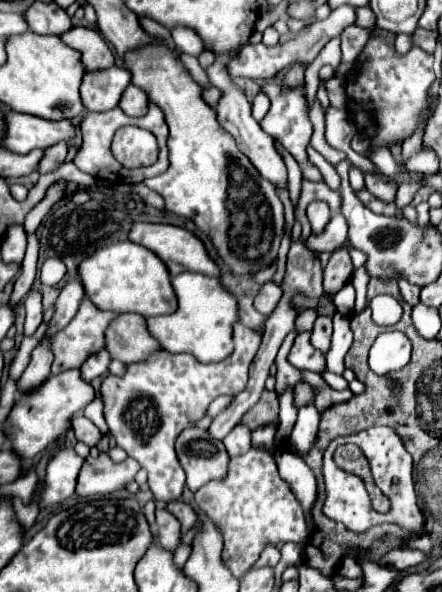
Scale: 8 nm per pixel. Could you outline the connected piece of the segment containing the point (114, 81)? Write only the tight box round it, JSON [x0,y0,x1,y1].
[80,67,132,113]

